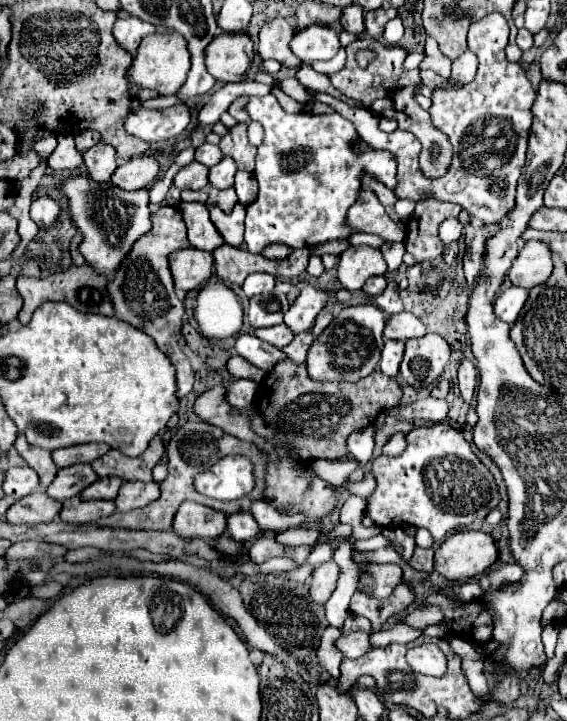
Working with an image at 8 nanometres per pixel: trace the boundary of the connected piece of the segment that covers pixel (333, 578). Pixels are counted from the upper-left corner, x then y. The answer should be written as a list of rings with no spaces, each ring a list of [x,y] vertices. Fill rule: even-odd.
[[[334,560],[320,564],[314,574],[312,574],[312,584],[310,584],[310,594],[318,604],[326,604],[332,592],[336,590],[340,568]]]

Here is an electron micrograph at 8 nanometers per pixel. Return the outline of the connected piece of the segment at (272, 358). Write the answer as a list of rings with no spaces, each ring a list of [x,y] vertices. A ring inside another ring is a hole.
[[[240,334],[236,338],[234,348],[242,358],[246,358],[248,362],[252,362],[254,366],[258,366],[266,372],[270,372],[280,360],[286,360],[282,350],[278,350],[276,346],[270,346],[268,342],[262,342],[254,334]]]

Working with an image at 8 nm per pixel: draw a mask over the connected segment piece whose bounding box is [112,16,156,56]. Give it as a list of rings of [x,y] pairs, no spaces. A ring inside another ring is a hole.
[[[134,16],[122,18],[122,20],[118,18],[116,24],[114,24],[114,30],[112,30],[116,42],[122,48],[126,48],[132,56],[136,56],[136,48],[140,44],[140,40],[144,36],[152,34],[152,32],[156,32],[156,26],[152,26],[152,24],[148,24],[148,22],[140,20],[140,18],[134,18]]]

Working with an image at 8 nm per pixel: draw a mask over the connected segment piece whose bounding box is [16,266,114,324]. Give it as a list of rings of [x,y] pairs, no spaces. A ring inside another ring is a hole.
[[[80,266],[80,268],[68,268],[64,272],[46,276],[46,278],[28,278],[28,276],[18,276],[18,284],[16,284],[20,296],[24,298],[24,306],[18,314],[22,324],[28,324],[34,310],[48,300],[62,300],[68,302],[70,306],[74,306],[80,312],[94,312],[94,314],[102,314],[102,316],[114,316],[114,306],[108,294],[108,280],[104,276],[98,276],[92,268],[88,266]]]

